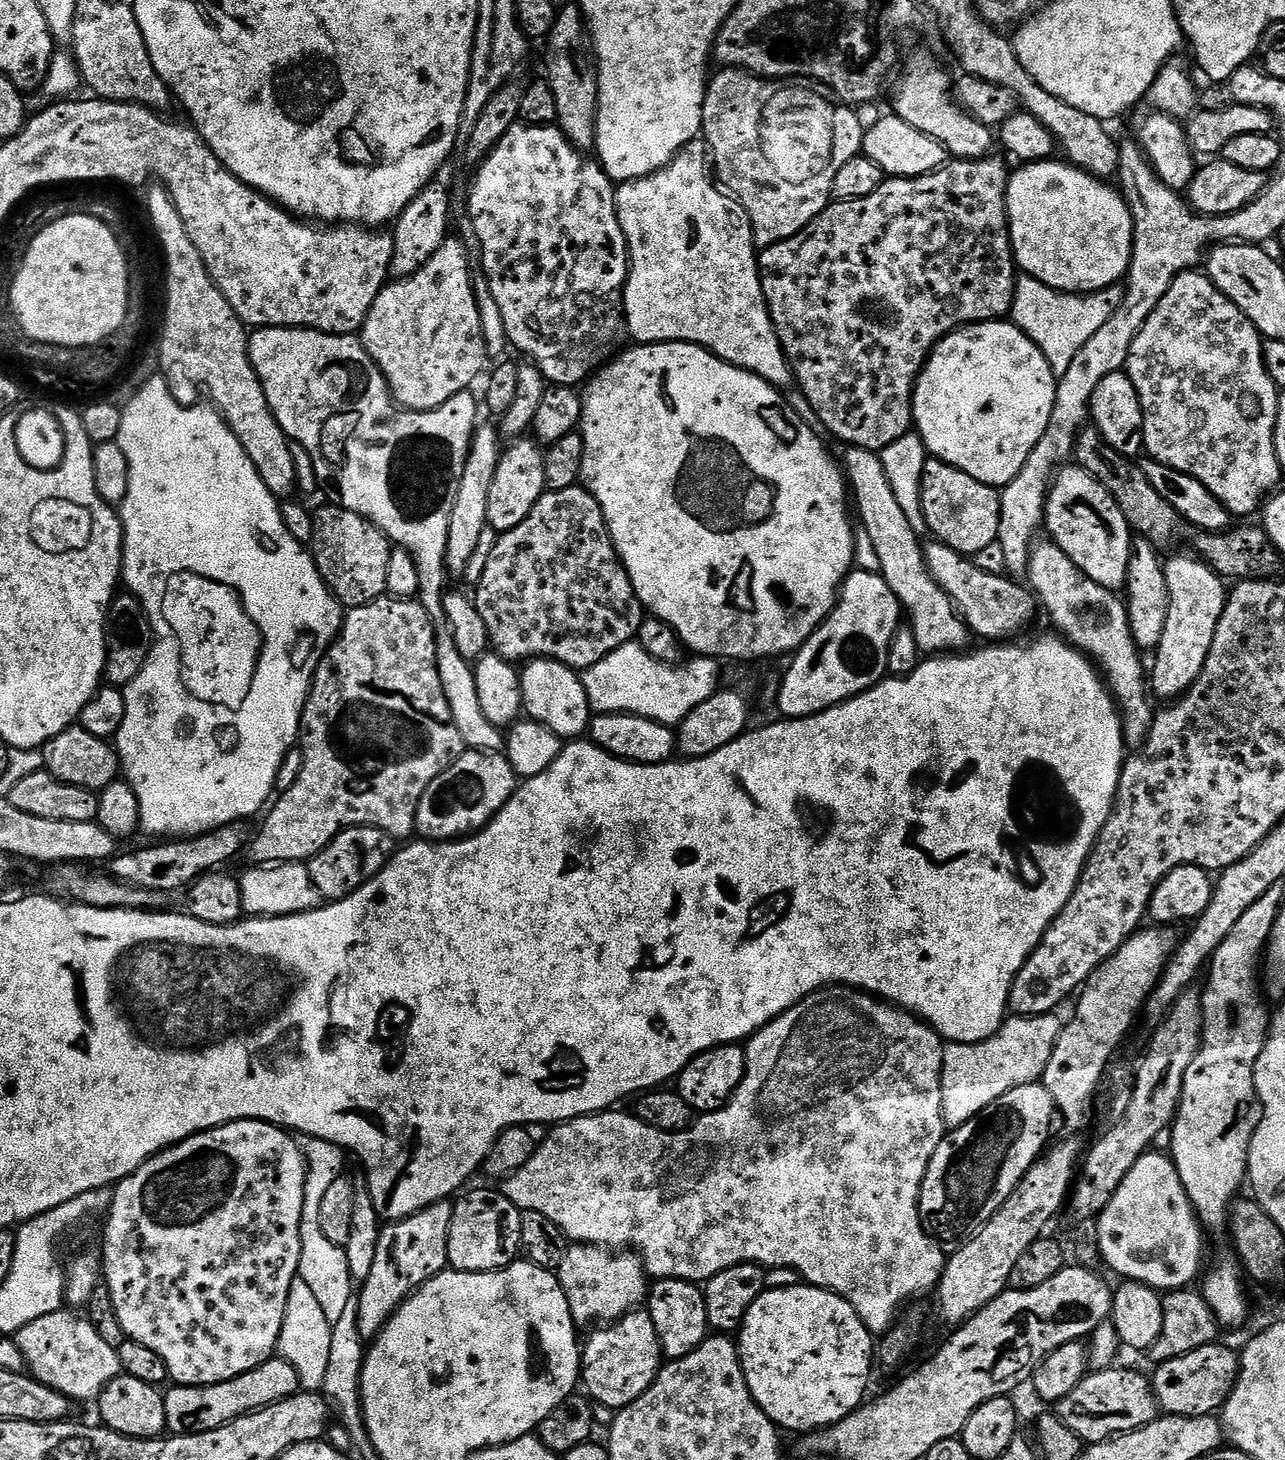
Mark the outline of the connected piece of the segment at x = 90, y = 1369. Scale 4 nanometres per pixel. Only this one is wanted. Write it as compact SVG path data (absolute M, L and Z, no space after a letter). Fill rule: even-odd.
M63 1308L36 1318L17 1332L14 1339L33 1379L58 1390L74 1402L94 1402L99 1399L101 1390L121 1375L120 1359L117 1349L103 1341L85 1317L78 1319L68 1311Z

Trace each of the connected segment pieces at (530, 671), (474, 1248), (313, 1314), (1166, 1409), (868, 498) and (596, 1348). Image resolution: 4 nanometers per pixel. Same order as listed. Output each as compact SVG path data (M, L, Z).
M537 658L527 661L520 672L520 693L527 719L535 720L541 729L547 730L553 737L561 736L561 741L572 742L589 731L594 709L588 701L584 681L573 669L557 660Z
M476 1188L473 1192L467 1192L452 1204L448 1268L453 1272L496 1272L510 1266L520 1256L520 1209L500 1190L491 1192L488 1188Z
M297 1278L290 1286L290 1298L286 1298L286 1314L276 1351L279 1359L294 1366L294 1374L298 1374L298 1382L303 1391L319 1393L323 1389L326 1382L326 1365L330 1358L331 1333L332 1324L326 1322L326 1313L316 1295L310 1291L310 1286L306 1286L306 1282Z
M1220 1343L1198 1346L1198 1350L1190 1350L1190 1354L1155 1365L1156 1373L1151 1373L1150 1379L1161 1413L1169 1416L1211 1416L1223 1409L1240 1373L1240 1357L1237 1349Z
M865 448L847 449L842 468L846 473L847 483L850 485L850 496L854 501L854 508L860 511L860 520L864 523L864 532L872 543L872 552L876 555L878 571L884 581L894 590L900 599L901 609L906 610L906 620L912 629L914 638L918 638L918 646L924 654L956 654L969 647L970 633L964 619L960 617L951 598L934 577L928 573L928 563L924 560L924 544L919 540L918 529L910 526L910 518L906 518L902 505L898 503L897 496L890 486L890 478L886 478L886 466L882 466L879 452L871 452Z
M633 1310L627 1312L621 1320L611 1321L607 1326L597 1327L593 1332L596 1333L582 1344L583 1391L596 1404L613 1410L630 1406L630 1402L642 1398L642 1394L646 1394L646 1390L650 1390L650 1386L658 1378L660 1369L666 1360L658 1338L658 1330L654 1330L654 1318L650 1318L650 1314L646 1310Z

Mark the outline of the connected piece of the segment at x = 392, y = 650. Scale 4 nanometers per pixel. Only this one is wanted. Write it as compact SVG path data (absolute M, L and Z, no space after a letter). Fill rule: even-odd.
M387 594L366 606L347 609L344 624L340 633L324 653L320 665L312 679L312 689L304 703L304 713L300 719L300 738L298 751L302 754L302 770L298 774L298 782L290 786L290 790L279 793L278 799L267 809L268 817L260 828L260 836L253 835L246 849L246 856L256 866L274 864L294 864L307 862L317 856L338 833L346 828L367 826L381 828L389 832L393 838L413 835L416 832L416 811L420 805L422 794L426 794L426 786L438 778L444 771L466 751L462 742L462 734L458 734L458 726L454 726L454 718L450 714L450 702L446 702L446 694L442 690L442 678L438 678L438 662L436 661L436 631L432 619L426 609L416 598L397 598Z

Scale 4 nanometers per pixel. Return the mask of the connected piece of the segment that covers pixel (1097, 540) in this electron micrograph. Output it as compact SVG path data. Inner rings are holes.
M1065 466L1057 471L1048 489L1048 505L1044 511L1047 535L1098 586L1120 590L1128 583L1128 567L1134 533L1126 522L1126 514L1114 502L1110 490L1079 466Z

